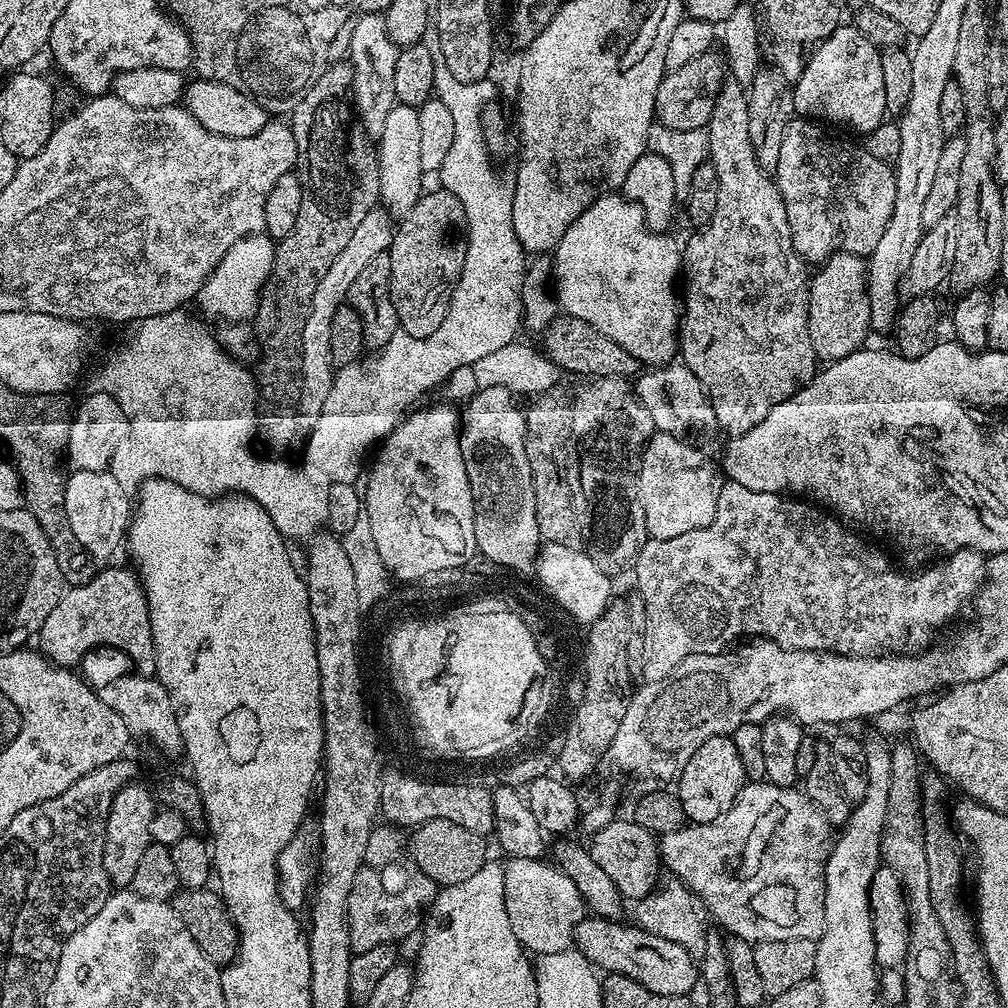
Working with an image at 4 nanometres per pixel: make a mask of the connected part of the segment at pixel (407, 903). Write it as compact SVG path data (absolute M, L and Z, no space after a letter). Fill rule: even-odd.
M384 822L369 834L365 858L357 872L355 887L359 890L352 891L349 896L348 924L353 953L406 939L415 928L417 931L421 927L426 909L436 898L438 886L422 874L411 855L406 854L406 844L400 841L400 832L399 827ZM379 888L384 892L376 892Z

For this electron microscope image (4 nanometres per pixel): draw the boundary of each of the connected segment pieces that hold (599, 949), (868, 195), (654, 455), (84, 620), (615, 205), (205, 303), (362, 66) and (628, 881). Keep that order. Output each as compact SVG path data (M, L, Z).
M589 915L581 920L576 928L575 951L581 952L588 963L601 973L634 978L634 982L646 986L646 990L650 990L654 994L688 996L691 993L691 988L698 984L697 957L690 955L682 946L678 946L678 942L666 942L666 938L658 938L658 934L650 934L645 928L624 923L617 920L604 920L601 916Z
M793 118L774 170L782 202L786 202L794 250L812 266L823 264L835 252L853 252L867 258L882 239L890 214L894 214L893 165L874 158L864 146L855 148L827 136L820 128L811 119Z
M653 431L652 436L648 440L647 446L644 448L642 454L642 462L640 463L640 481L638 482L638 490L640 491L640 497L642 498L642 510L646 514L646 530L649 537L654 540L665 540L666 538L678 538L678 534L690 534L690 530L698 530L702 526L710 526L710 522L714 522L714 514L718 510L718 502L720 501L720 495L724 489L726 480L722 475L721 469L707 456L704 452L699 452L692 444L687 444L687 439L679 436L671 436L668 432Z
M128 568L103 569L89 584L69 587L39 630L39 651L52 663L72 670L93 648L117 648L132 659L139 675L155 677L156 651L144 585L139 575Z
M605 194L562 234L554 249L554 293L559 307L569 317L581 319L613 339L644 366L667 365L678 352L682 319L678 277L682 272L682 248L670 237L663 232L651 232L644 222L644 208L640 204L623 194Z
M264 234L247 236L234 242L234 246L226 250L220 265L209 274L208 280L200 288L198 305L201 310L208 316L224 320L220 322L251 321L260 304L260 291L268 281L275 253L276 244Z
M379 12L357 15L351 21L347 36L346 60L352 65L354 112L369 137L378 138L386 126L386 117L389 116L392 107L398 103L394 94L394 66L398 62L398 49L394 42L390 42L390 34L386 34L386 22Z
M615 818L608 826L603 826L590 836L587 845L588 853L594 858L601 870L606 873L610 882L618 886L621 896L628 902L639 902L641 898L653 891L657 883L656 875L662 872L660 845L653 833L647 832L635 819Z

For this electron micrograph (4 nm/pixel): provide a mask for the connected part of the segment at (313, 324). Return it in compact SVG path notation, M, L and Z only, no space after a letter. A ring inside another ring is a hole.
M383 206L368 208L366 218L358 222L354 234L346 246L330 262L330 270L322 274L322 282L318 282L318 290L314 290L314 298L310 302L310 310L306 314L306 322L302 326L302 342L300 343L300 385L304 387L304 396L320 396L321 406L326 406L326 397L330 394L330 386L334 375L332 351L330 350L330 326L334 322L334 314L341 304L348 299L350 286L354 286L354 278L369 264L377 254L387 252L392 244L394 217Z

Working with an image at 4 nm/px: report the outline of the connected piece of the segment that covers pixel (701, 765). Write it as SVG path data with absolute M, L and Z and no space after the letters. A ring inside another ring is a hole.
M726 736L702 742L702 746L694 750L694 758L686 762L678 777L678 795L682 802L682 810L691 823L714 822L714 818L730 810L730 806L736 801L746 783L742 758L738 758L737 754L734 742Z

